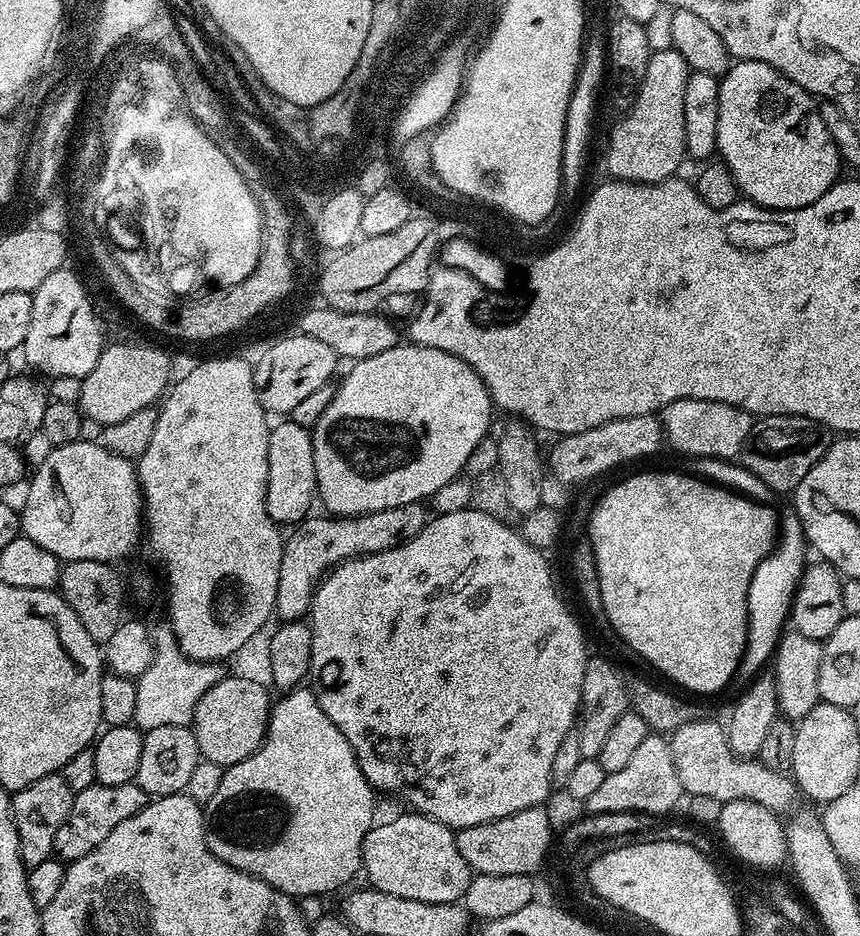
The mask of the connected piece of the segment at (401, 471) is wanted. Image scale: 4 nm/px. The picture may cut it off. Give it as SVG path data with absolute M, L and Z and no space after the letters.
M401 342L390 350L382 350L382 354L374 354L374 358L355 361L351 365L348 377L332 394L332 401L322 410L318 422L312 429L312 445L314 446L314 470L316 471L316 490L319 503L324 503L329 513L334 516L361 516L367 512L390 510L407 504L419 504L427 501L446 482L457 479L467 469L470 454L474 454L474 446L489 435L488 427L492 424L494 405L492 395L486 390L484 380L462 358L454 354L446 354L446 350L434 350L430 346L422 346L411 342Z

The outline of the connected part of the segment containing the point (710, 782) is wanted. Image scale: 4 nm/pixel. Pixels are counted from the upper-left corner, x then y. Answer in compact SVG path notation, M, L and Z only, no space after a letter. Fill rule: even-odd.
M708 718L694 720L671 733L670 743L680 787L689 797L706 795L722 804L731 800L749 800L777 814L791 813L797 807L798 789L791 775L770 770L770 766L760 763L759 759L736 756L728 744L723 723Z

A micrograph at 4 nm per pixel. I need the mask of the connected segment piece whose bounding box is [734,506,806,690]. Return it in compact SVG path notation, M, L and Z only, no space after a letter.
M788 506L778 516L778 539L770 555L762 558L754 570L754 578L750 578L748 591L748 641L744 647L744 656L734 677L737 689L743 690L759 678L764 668L773 663L776 647L786 631L792 611L792 599L796 597L796 588L806 567L804 560L806 537L804 527L798 518L795 507Z

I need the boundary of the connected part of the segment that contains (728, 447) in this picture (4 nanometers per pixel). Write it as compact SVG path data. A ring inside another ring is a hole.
M682 398L667 404L658 419L664 426L667 447L689 458L706 457L735 461L744 449L754 423L752 413L726 402L710 402L702 398Z

